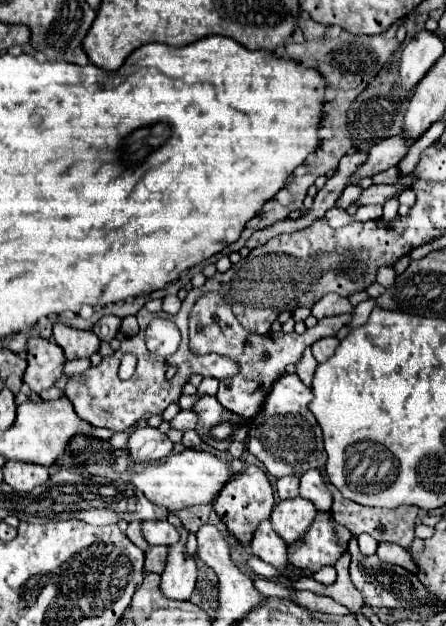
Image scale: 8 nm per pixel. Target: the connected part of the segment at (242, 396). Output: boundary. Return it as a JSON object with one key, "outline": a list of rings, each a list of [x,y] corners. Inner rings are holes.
{"outline":[[[206,293],[194,303],[194,307],[190,311],[190,321],[188,321],[190,351],[194,355],[218,353],[218,355],[234,359],[240,365],[240,373],[236,373],[230,379],[220,381],[216,399],[222,403],[224,409],[228,409],[228,411],[232,411],[232,413],[236,413],[244,419],[252,419],[262,409],[266,393],[270,393],[270,387],[274,385],[274,381],[284,375],[286,365],[296,363],[302,357],[302,351],[306,347],[310,347],[312,343],[316,343],[318,339],[336,335],[340,327],[350,323],[350,319],[352,319],[350,313],[352,311],[354,311],[354,307],[350,305],[350,301],[346,297],[330,293],[330,295],[324,295],[324,299],[320,299],[312,307],[312,315],[316,319],[322,319],[322,321],[318,321],[318,325],[308,329],[304,335],[284,333],[284,331],[260,335],[260,333],[246,331],[238,323],[238,319],[232,313],[232,307],[226,303],[226,299],[220,293]],[[342,313],[348,313],[348,315],[342,315]],[[324,317],[328,317],[328,319],[324,319]],[[334,327],[336,327],[336,331],[334,331]]]}

